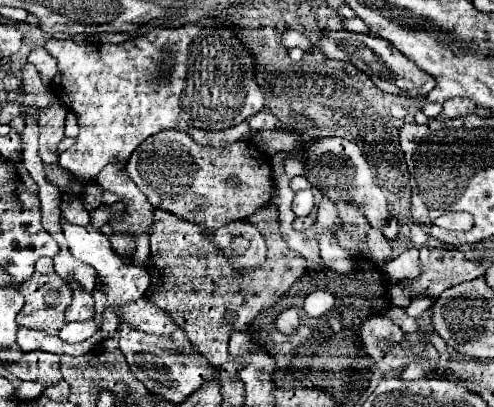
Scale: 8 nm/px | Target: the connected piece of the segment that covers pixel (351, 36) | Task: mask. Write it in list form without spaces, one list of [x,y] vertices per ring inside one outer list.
[[[322,31],[322,55],[328,59],[342,59],[362,69],[378,89],[394,95],[428,95],[434,87],[434,77],[408,61],[392,43],[370,33],[354,31]]]

